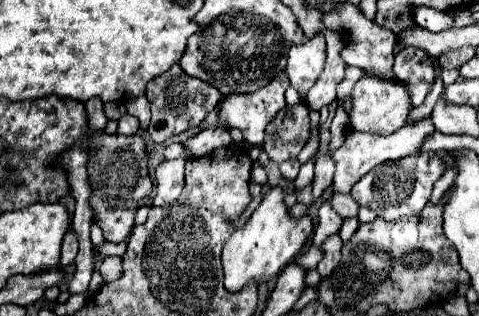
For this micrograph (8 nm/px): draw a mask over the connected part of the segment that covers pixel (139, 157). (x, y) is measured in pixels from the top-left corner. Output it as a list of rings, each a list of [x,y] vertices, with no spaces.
[[[98,132],[90,138],[90,146],[110,146],[110,166],[106,170],[96,170],[94,164],[88,164],[88,176],[90,180],[94,174],[100,174],[100,184],[92,184],[92,198],[90,206],[94,208],[94,218],[98,226],[102,228],[104,240],[106,242],[124,242],[128,240],[132,228],[134,228],[134,212],[140,204],[146,202],[146,198],[152,192],[152,182],[148,176],[148,158],[146,158],[146,148],[144,140],[140,134],[132,136],[120,136],[120,134],[104,134]]]

